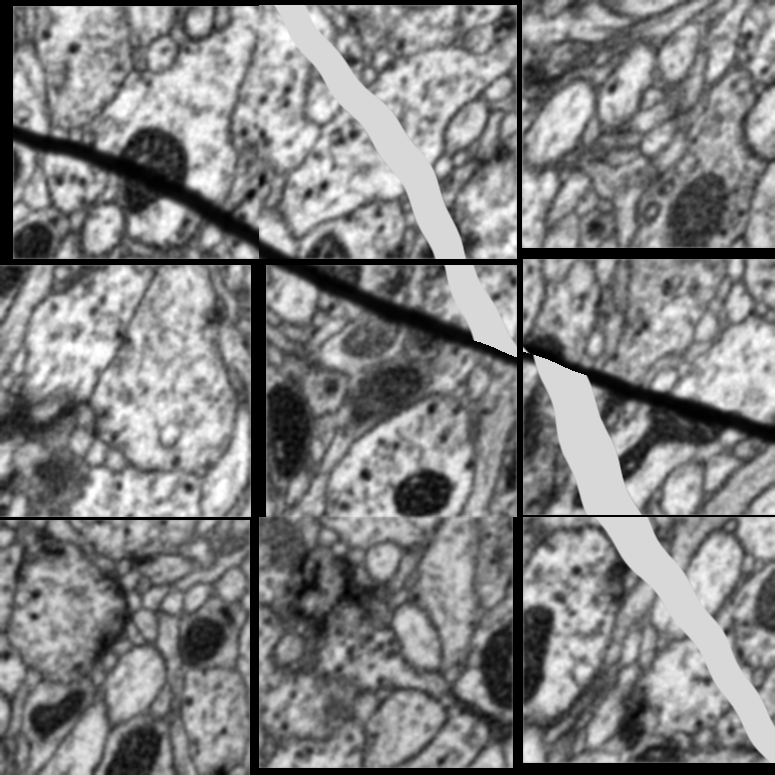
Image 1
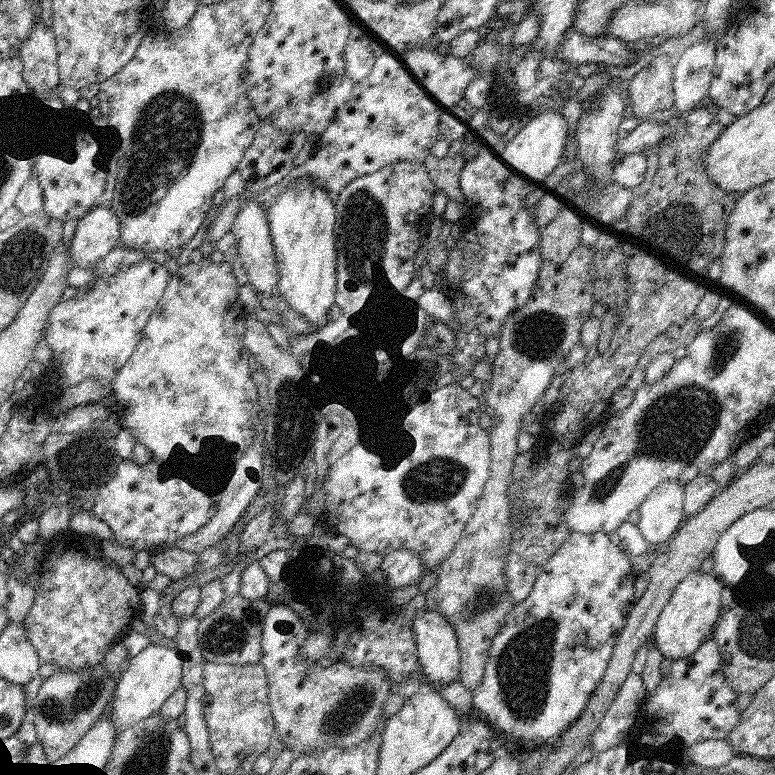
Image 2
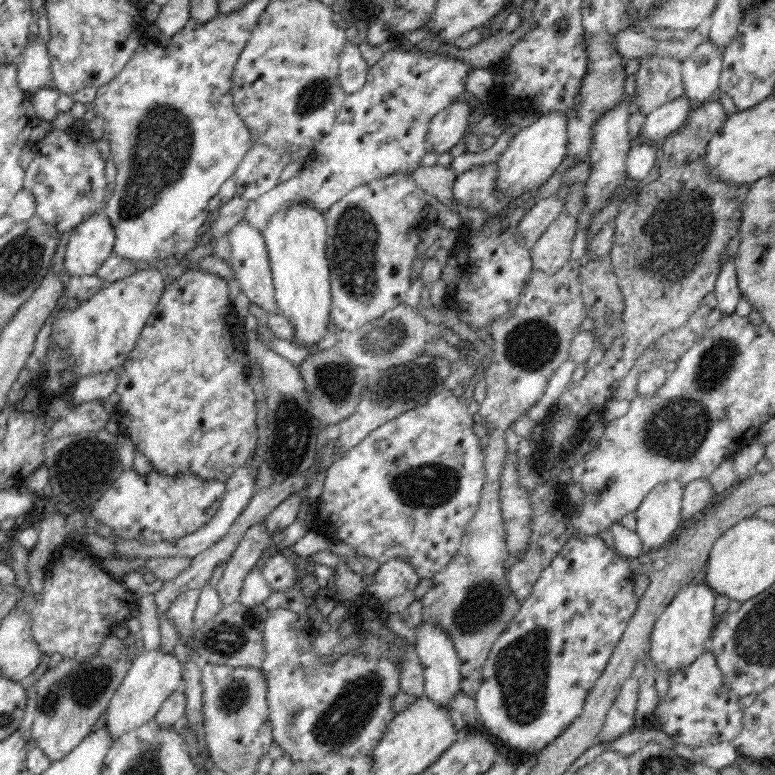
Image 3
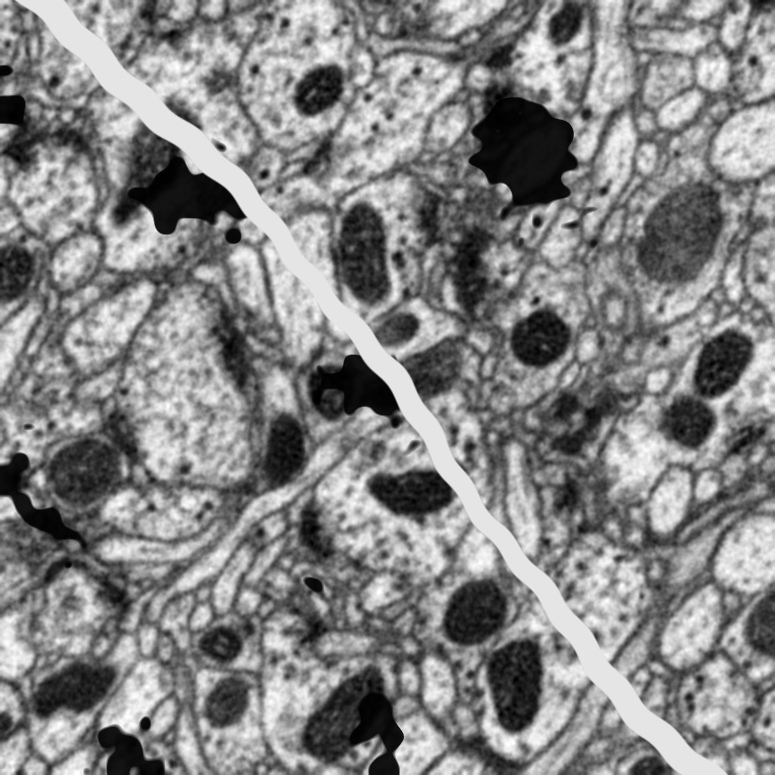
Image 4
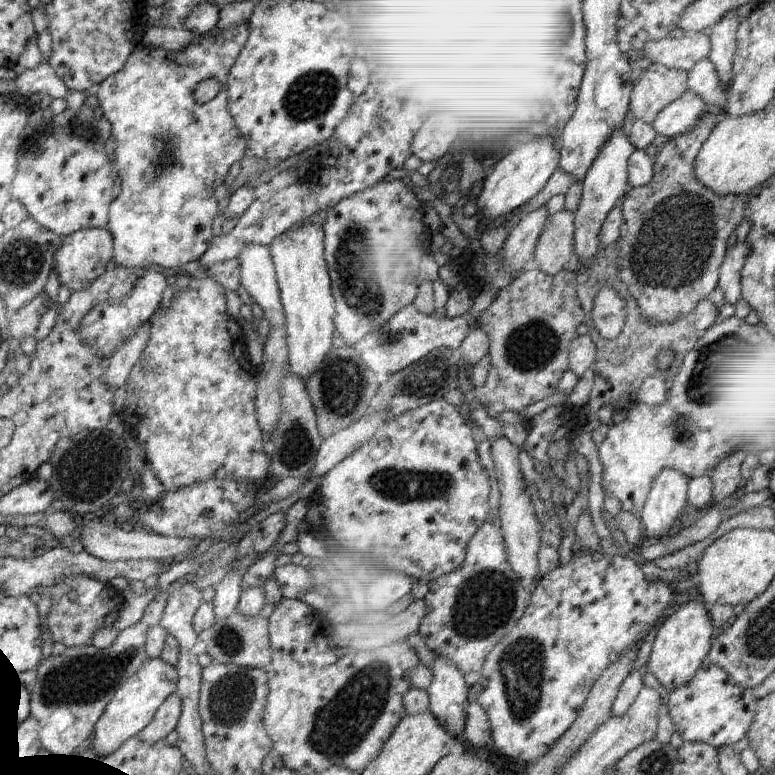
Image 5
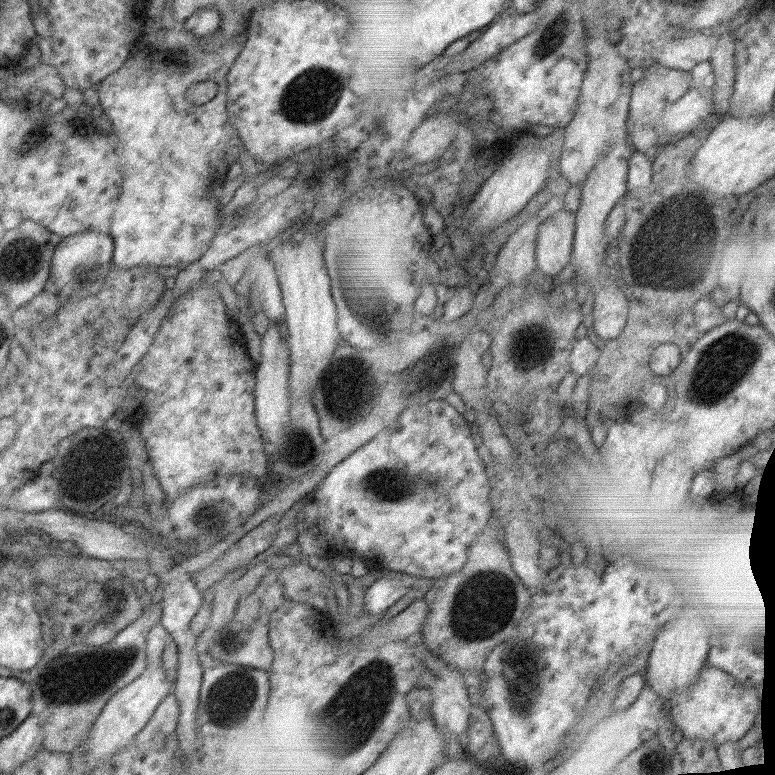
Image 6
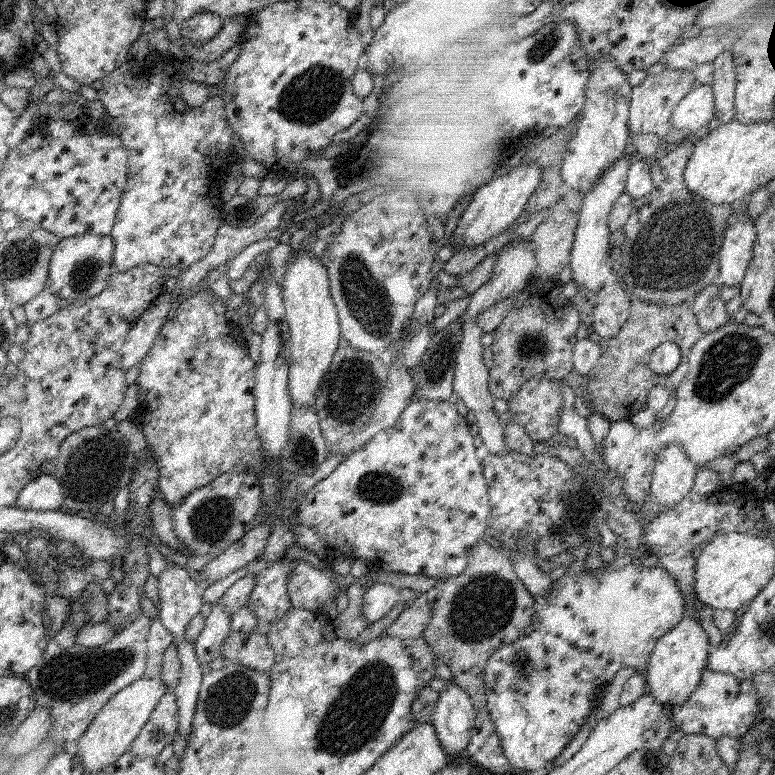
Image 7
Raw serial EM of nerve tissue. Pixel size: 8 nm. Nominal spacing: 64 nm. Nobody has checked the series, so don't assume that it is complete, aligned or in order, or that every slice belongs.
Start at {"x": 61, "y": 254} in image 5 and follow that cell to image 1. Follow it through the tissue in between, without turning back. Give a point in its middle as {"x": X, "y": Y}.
{"x": 105, "y": 226}

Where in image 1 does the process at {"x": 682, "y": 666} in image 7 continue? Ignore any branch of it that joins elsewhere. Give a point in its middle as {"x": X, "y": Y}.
{"x": 713, "y": 575}

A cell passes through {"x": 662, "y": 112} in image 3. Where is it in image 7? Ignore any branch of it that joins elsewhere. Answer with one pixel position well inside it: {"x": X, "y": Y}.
{"x": 696, "y": 113}

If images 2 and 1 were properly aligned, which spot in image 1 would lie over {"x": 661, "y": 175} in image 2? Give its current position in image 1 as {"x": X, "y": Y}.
{"x": 688, "y": 148}

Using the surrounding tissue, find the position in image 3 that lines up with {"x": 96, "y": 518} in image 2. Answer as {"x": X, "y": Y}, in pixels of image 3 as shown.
{"x": 94, "y": 520}

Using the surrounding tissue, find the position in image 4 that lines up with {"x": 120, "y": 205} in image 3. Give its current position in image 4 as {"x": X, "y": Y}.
{"x": 109, "y": 215}

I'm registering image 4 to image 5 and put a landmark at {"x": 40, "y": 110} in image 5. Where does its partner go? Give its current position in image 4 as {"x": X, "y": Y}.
{"x": 30, "y": 119}

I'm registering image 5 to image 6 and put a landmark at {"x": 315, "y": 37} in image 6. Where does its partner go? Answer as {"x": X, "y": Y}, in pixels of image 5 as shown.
{"x": 315, "y": 37}

